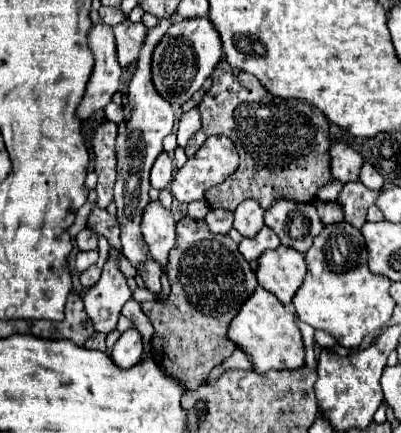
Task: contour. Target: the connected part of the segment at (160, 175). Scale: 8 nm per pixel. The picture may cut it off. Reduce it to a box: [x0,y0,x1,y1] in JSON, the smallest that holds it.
[150,152,174,190]

